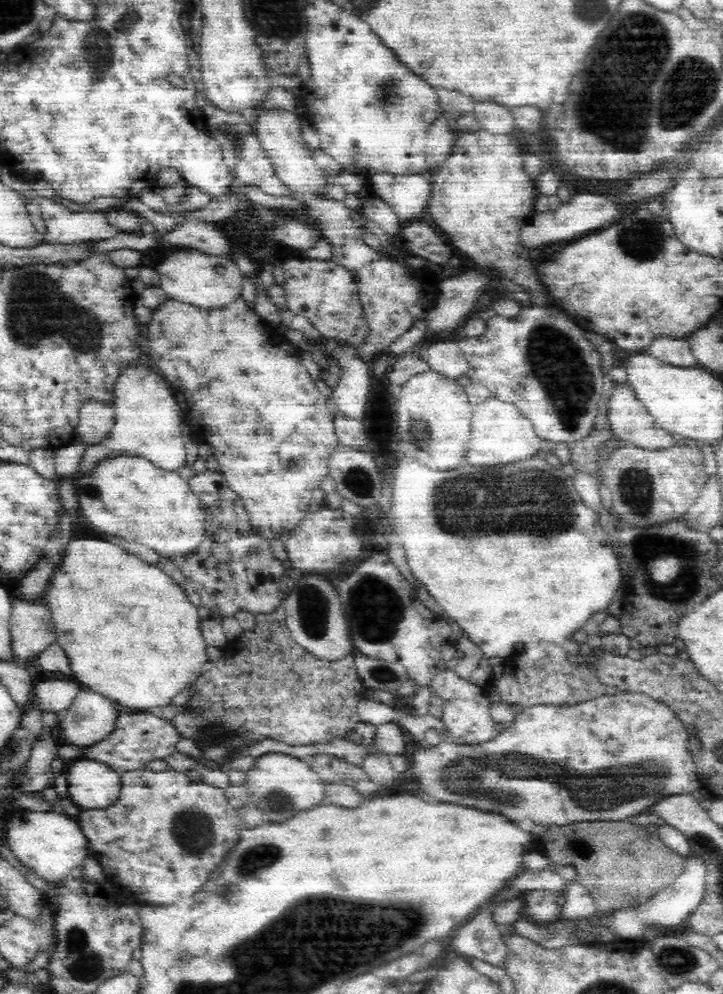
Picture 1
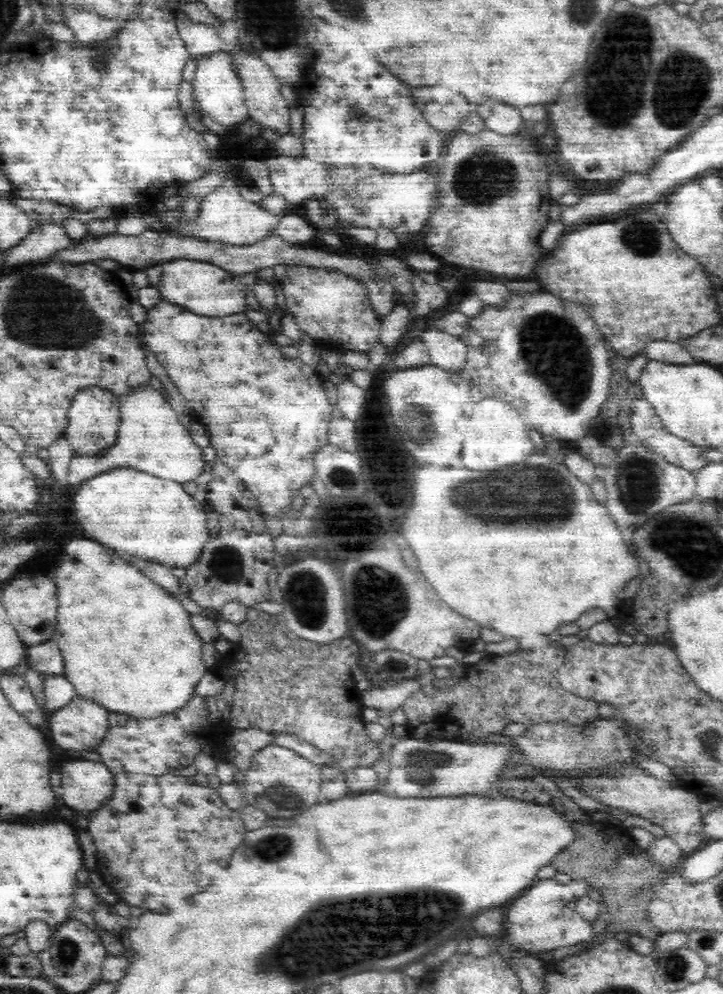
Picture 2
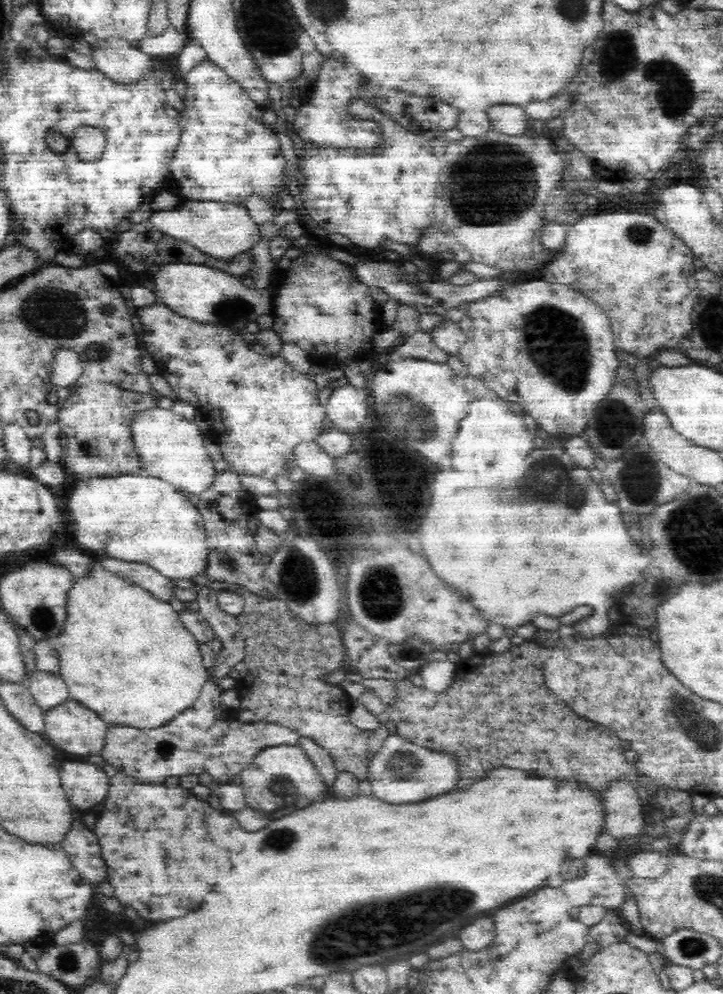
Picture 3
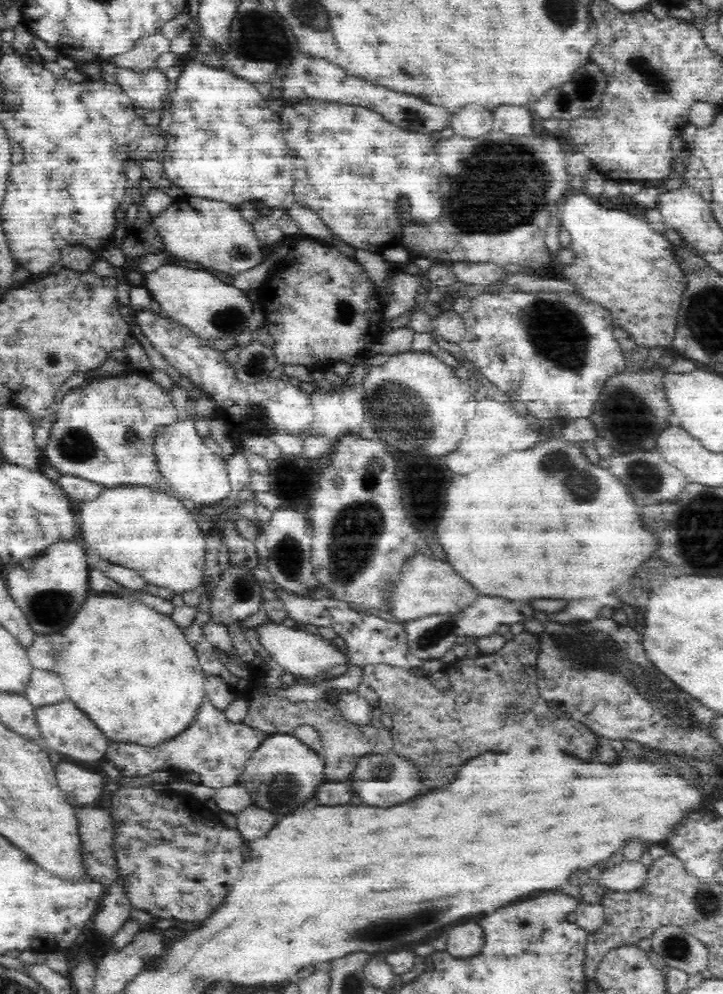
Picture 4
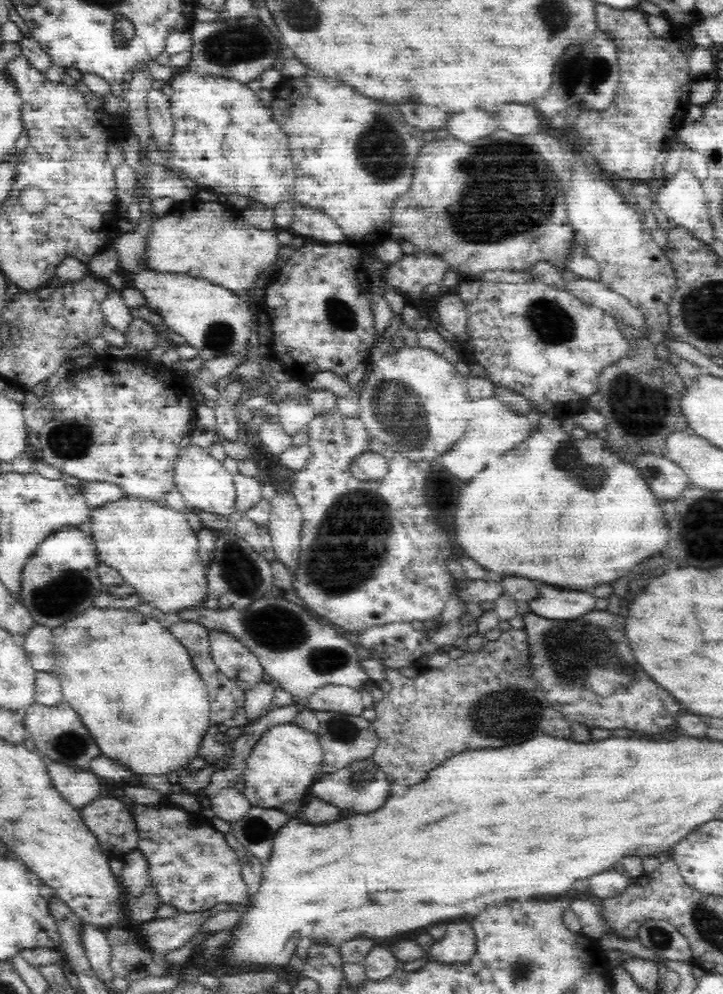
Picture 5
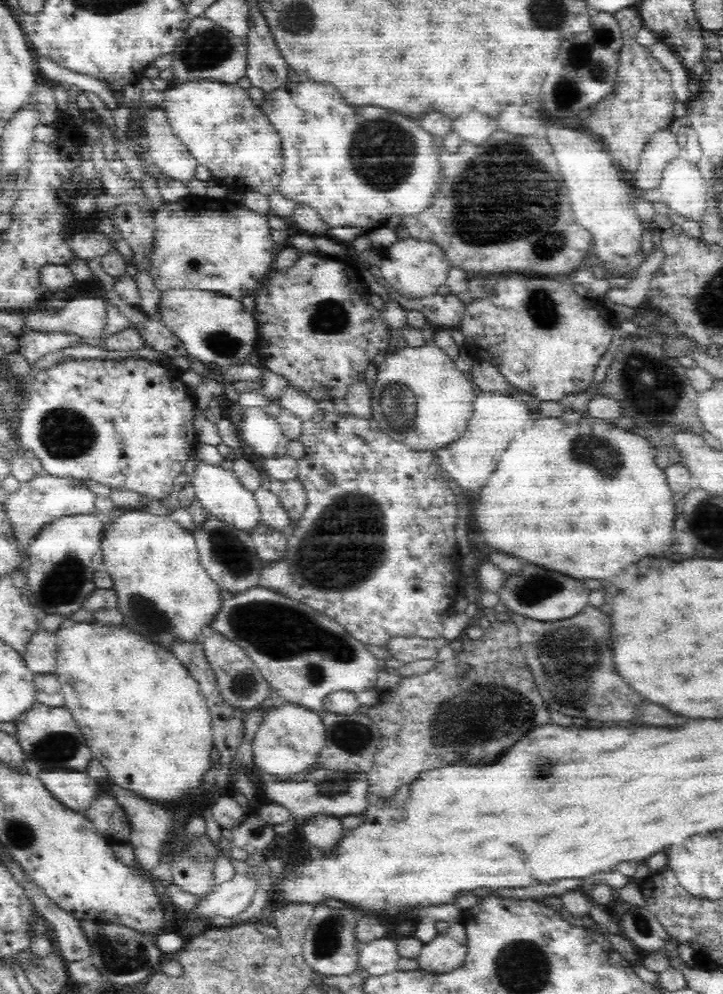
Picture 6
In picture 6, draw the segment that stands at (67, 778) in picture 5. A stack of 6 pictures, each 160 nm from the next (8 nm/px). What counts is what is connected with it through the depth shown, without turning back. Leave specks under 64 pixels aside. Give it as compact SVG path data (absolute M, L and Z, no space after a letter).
M39 768L37 775L44 781L46 788L51 790L58 800L61 800L66 806L73 808L79 812L88 808L91 802L100 796L100 786L98 783L101 781L97 778L92 778L86 771L77 771L74 769L62 768Z

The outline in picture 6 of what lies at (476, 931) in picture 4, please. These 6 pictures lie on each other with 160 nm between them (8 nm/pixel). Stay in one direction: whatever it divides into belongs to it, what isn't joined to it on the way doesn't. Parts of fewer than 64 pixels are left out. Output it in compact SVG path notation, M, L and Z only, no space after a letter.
M463 922L449 923L444 933L423 944L417 956L424 970L452 970L460 966L468 952L468 935Z

